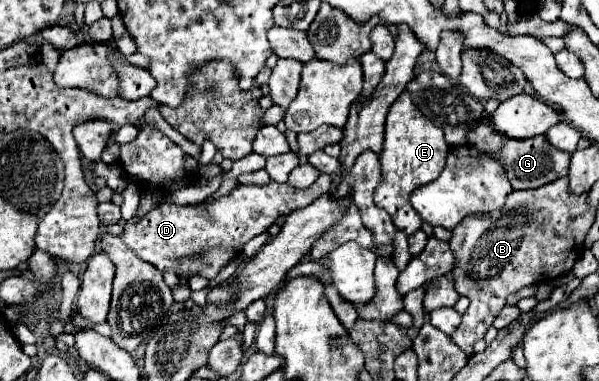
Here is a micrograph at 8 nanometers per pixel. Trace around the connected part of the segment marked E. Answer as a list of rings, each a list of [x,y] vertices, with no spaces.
[[[404,90],[398,100],[390,106],[390,112],[386,116],[386,132],[384,132],[384,144],[380,152],[380,162],[384,166],[384,182],[376,188],[374,202],[376,206],[384,208],[392,220],[394,226],[404,230],[406,234],[414,234],[420,230],[422,218],[416,214],[416,210],[410,204],[410,194],[414,188],[428,184],[436,180],[446,164],[450,146],[444,140],[444,132],[438,130],[412,102],[410,94]]]

